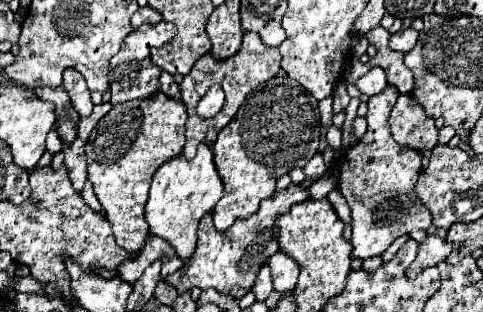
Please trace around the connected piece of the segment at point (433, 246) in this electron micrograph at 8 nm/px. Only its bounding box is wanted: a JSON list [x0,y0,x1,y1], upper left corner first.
[406,234,452,280]

